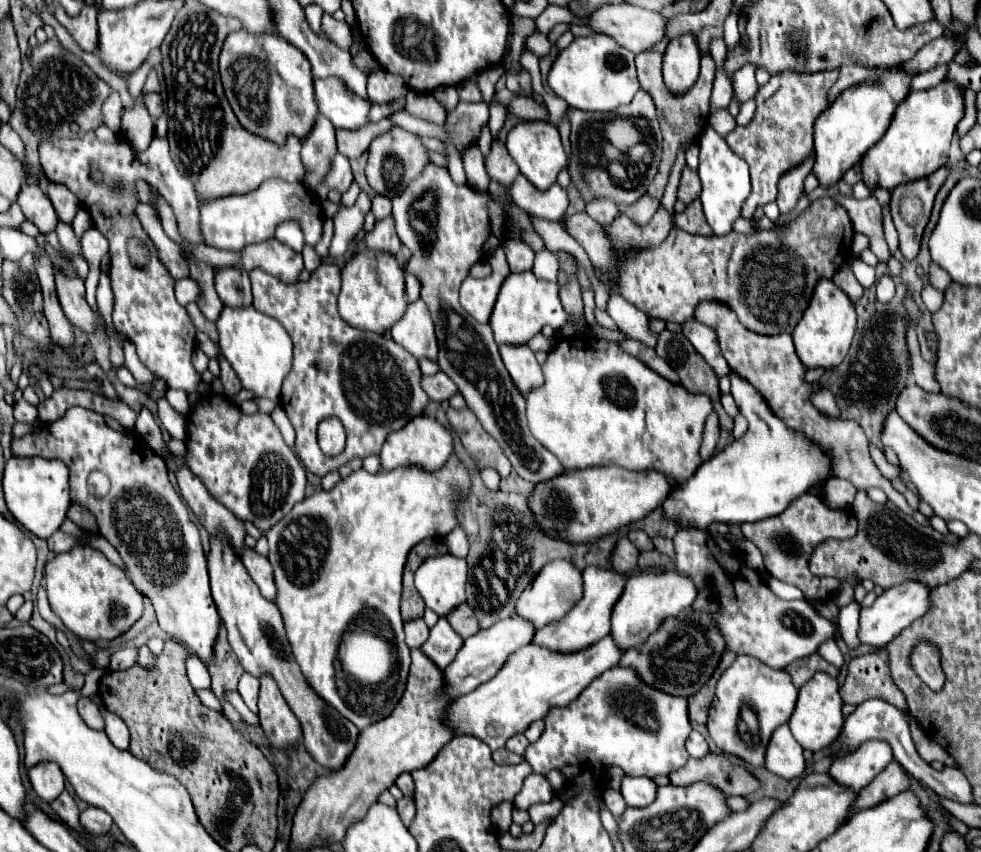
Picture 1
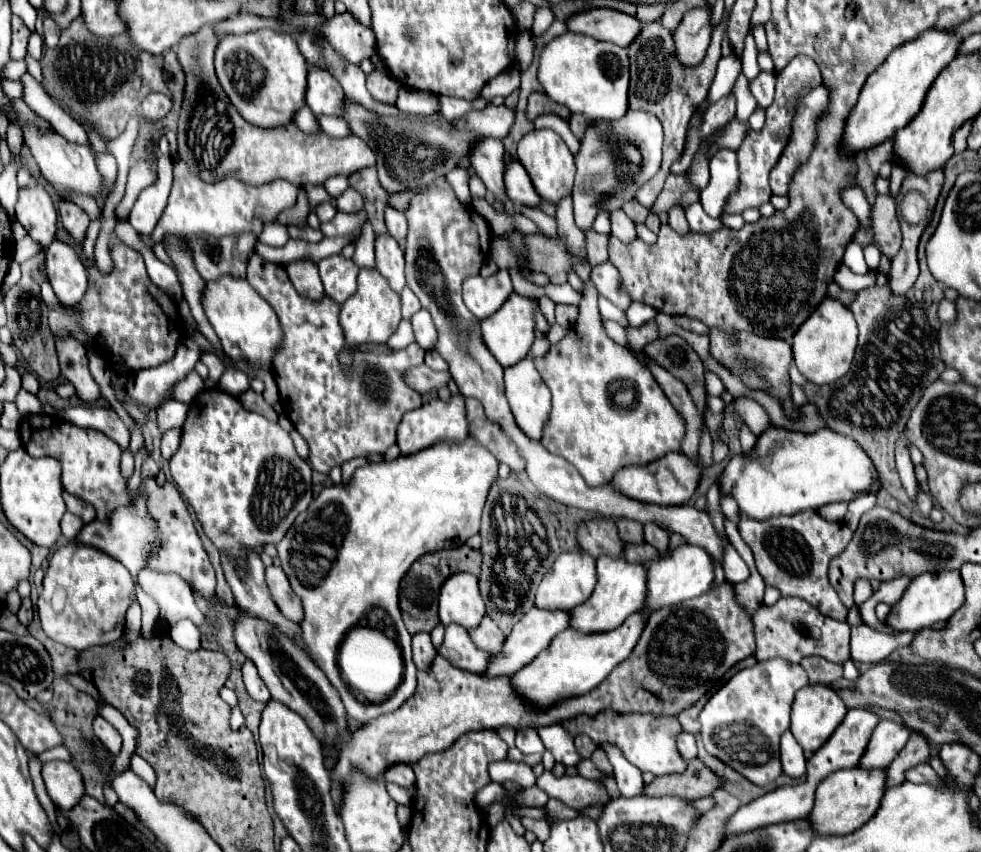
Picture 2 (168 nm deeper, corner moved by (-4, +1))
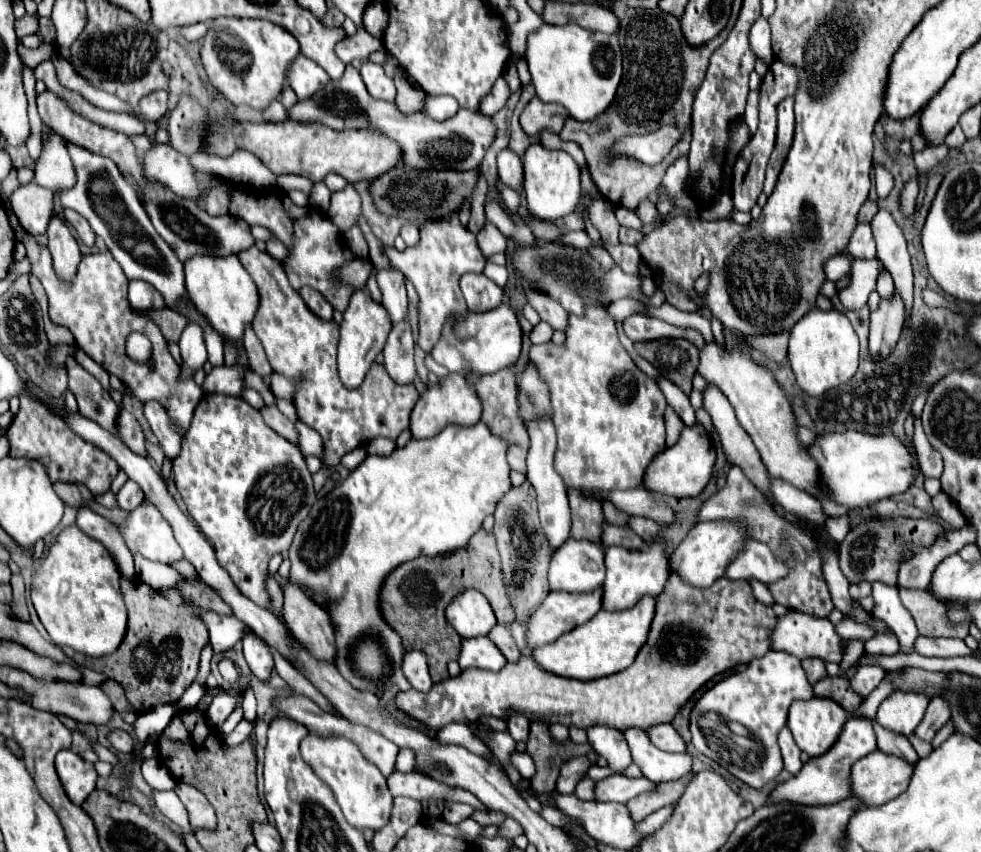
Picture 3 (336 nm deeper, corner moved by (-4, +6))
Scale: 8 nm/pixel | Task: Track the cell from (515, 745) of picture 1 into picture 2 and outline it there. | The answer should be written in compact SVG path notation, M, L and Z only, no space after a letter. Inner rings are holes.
M516 731L516 747L524 755L532 755L532 753L542 755L546 751L544 743L540 741L540 737L538 737L536 731Z

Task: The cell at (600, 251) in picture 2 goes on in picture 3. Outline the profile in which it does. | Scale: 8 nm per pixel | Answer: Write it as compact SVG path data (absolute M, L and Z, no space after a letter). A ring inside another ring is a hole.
M604 198L592 202L592 210L590 210L590 220L594 224L594 228L600 232L600 236L604 236L606 244L618 244L618 220L614 216L612 210L606 208Z

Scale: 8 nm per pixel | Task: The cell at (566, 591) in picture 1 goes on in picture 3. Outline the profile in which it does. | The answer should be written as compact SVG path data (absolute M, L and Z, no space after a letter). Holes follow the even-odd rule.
M568 538L552 556L550 590L590 592L604 584L604 548L588 540Z

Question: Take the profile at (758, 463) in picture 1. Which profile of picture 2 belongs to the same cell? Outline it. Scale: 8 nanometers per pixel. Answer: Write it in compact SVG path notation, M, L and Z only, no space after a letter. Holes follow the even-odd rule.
M770 427L758 437L752 455L740 453L730 459L718 485L720 491L734 495L740 511L752 519L766 519L820 509L828 503L850 503L860 495L878 493L880 477L866 451L848 435L828 429L806 435Z

